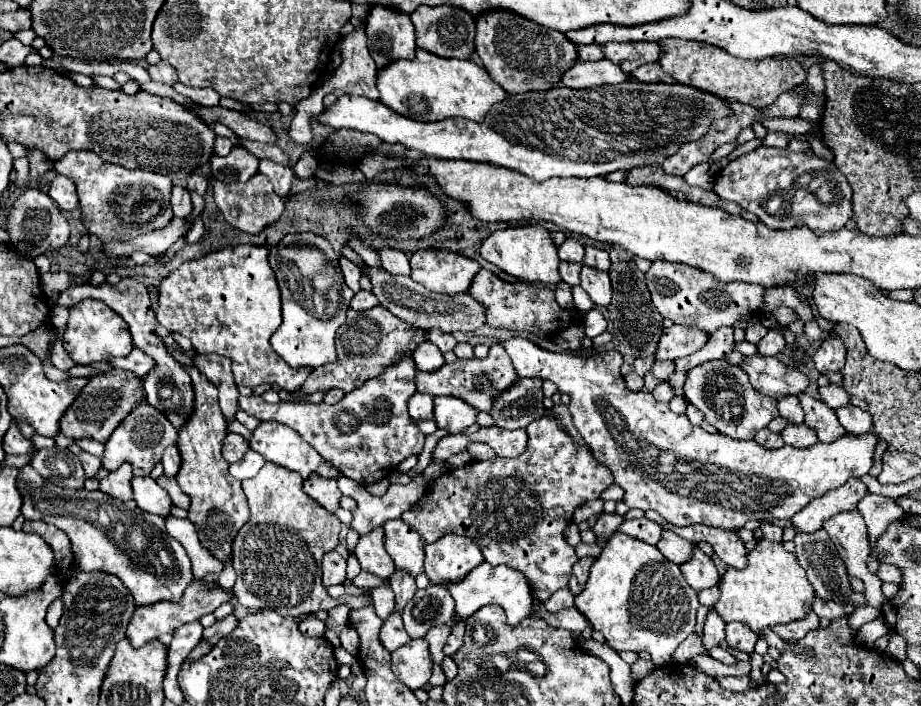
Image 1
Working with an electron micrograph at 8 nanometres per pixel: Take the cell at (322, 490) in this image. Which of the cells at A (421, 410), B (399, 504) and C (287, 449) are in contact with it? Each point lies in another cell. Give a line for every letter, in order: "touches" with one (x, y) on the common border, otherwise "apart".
A: apart
B: touches (339, 487)
C: touches (319, 475)

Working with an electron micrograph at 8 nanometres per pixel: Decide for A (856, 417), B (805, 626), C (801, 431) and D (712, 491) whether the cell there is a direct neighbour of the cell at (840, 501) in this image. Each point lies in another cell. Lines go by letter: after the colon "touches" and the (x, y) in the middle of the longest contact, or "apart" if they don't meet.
A: apart
B: apart
C: apart
D: touches (823, 494)

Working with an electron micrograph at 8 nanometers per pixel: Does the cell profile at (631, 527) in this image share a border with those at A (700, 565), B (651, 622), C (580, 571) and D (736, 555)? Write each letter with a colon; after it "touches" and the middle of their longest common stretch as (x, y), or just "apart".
A: apart
B: touches (636, 538)
C: apart
D: touches (653, 521)

